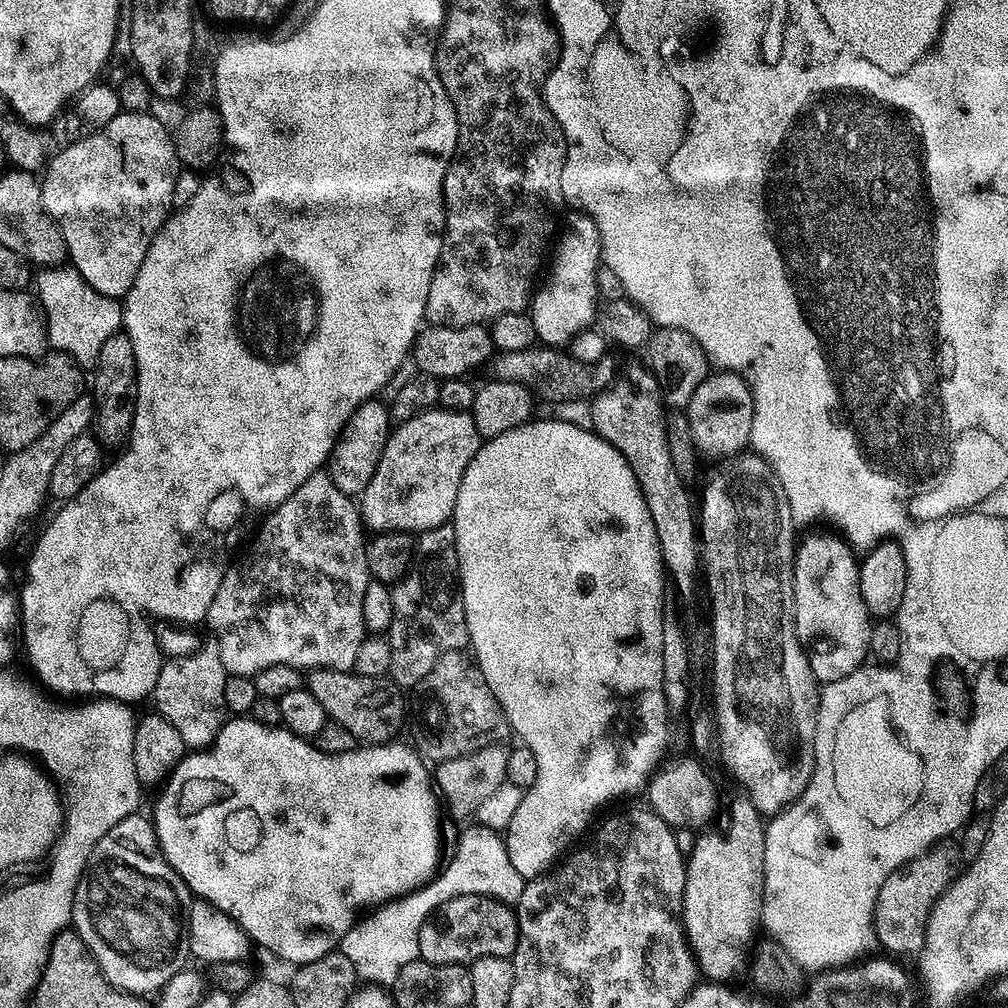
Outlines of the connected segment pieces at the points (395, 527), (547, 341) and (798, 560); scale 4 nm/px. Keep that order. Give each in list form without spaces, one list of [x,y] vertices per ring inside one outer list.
[[[437,406],[420,412],[406,422],[396,424],[389,431],[388,441],[382,450],[382,458],[378,462],[378,470],[374,470],[374,478],[366,486],[366,490],[358,497],[358,511],[363,523],[375,533],[402,532],[427,534],[439,529],[440,523],[449,519],[456,485],[473,452],[482,443],[482,433],[476,428],[469,413],[455,412],[452,408]]]
[[[587,227],[570,233],[561,242],[560,249],[556,252],[556,281],[545,292],[535,293],[530,315],[534,322],[536,339],[541,345],[548,346],[553,342],[560,342],[556,340],[562,339],[567,333],[576,337],[593,323],[591,320],[596,316],[596,274],[598,261],[601,259],[600,237],[595,227]]]
[[[808,536],[801,544],[799,541],[794,548],[792,569],[796,632],[804,642],[809,642],[815,636],[824,636],[814,641],[812,648],[810,644],[808,652],[812,672],[817,681],[824,684],[846,678],[846,674],[865,663],[873,626],[860,594],[860,565],[857,557],[852,557],[853,549],[848,541],[836,536]]]

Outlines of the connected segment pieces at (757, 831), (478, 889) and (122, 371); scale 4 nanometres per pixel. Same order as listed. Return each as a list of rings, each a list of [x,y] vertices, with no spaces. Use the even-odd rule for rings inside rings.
[[[741,798],[741,800],[736,800],[732,804],[732,821],[728,824],[728,829],[725,832],[712,832],[713,830],[704,830],[699,833],[700,836],[697,838],[695,837],[694,843],[691,845],[690,851],[687,853],[686,856],[686,882],[684,883],[684,893],[681,894],[680,899],[678,901],[678,907],[680,907],[680,912],[678,908],[678,920],[679,923],[682,925],[682,932],[683,935],[686,937],[686,943],[690,949],[691,955],[694,957],[694,963],[698,969],[699,975],[703,977],[705,981],[708,982],[732,982],[728,980],[732,980],[735,978],[736,975],[739,974],[740,971],[745,971],[746,965],[749,963],[750,960],[750,949],[753,947],[754,941],[757,939],[756,936],[756,928],[758,932],[758,925],[761,923],[762,917],[760,915],[760,906],[762,903],[762,869],[764,866],[764,829],[766,827],[765,821],[762,819],[761,813],[756,811],[754,805],[752,805],[752,801],[747,798]]]
[[[475,822],[468,825],[452,857],[443,861],[445,864],[444,869],[443,864],[439,869],[440,876],[433,875],[420,887],[373,907],[367,914],[361,915],[340,939],[338,951],[350,958],[361,981],[379,986],[391,985],[398,970],[402,970],[406,962],[417,959],[416,938],[421,925],[447,900],[460,895],[486,896],[504,906],[515,905],[519,900],[526,880],[518,874],[518,870],[514,870],[514,866],[510,866],[503,835]]]
[[[119,330],[103,343],[94,363],[96,392],[94,391],[94,435],[101,445],[123,445],[132,431],[133,404],[136,399],[136,359],[130,338]]]

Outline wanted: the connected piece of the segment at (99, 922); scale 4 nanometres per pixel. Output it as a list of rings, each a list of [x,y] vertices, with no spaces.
[[[137,814],[122,818],[122,822],[118,822],[118,826],[114,826],[114,830],[110,830],[110,834],[106,834],[106,838],[94,846],[84,867],[84,877],[76,887],[71,927],[82,938],[82,942],[86,942],[102,974],[115,988],[133,994],[156,994],[171,976],[181,971],[182,964],[172,955],[182,948],[189,907],[188,888],[160,851],[151,819],[147,815]]]

